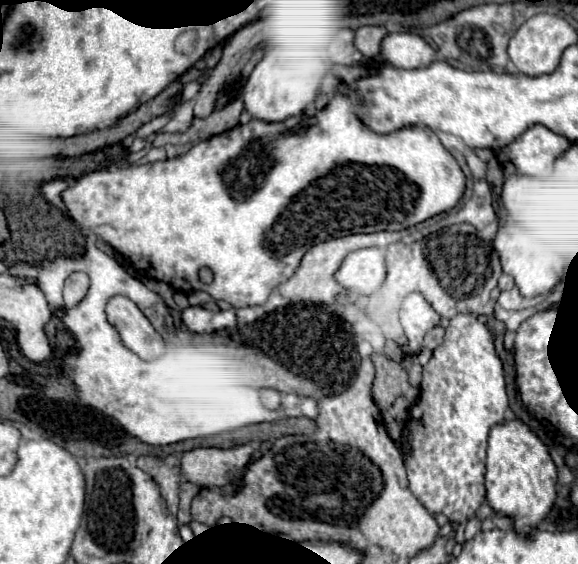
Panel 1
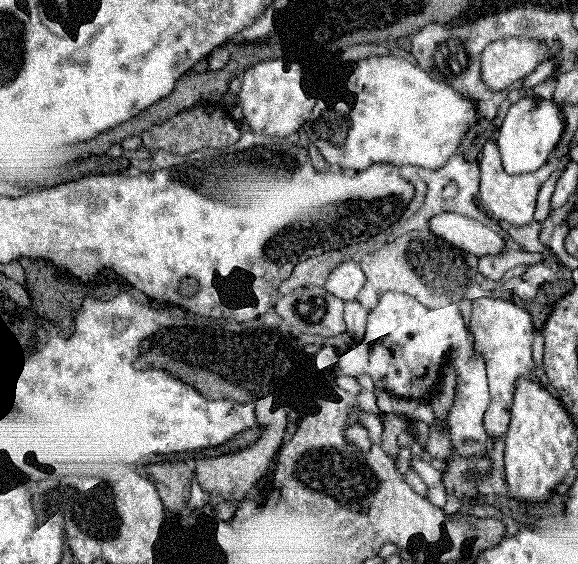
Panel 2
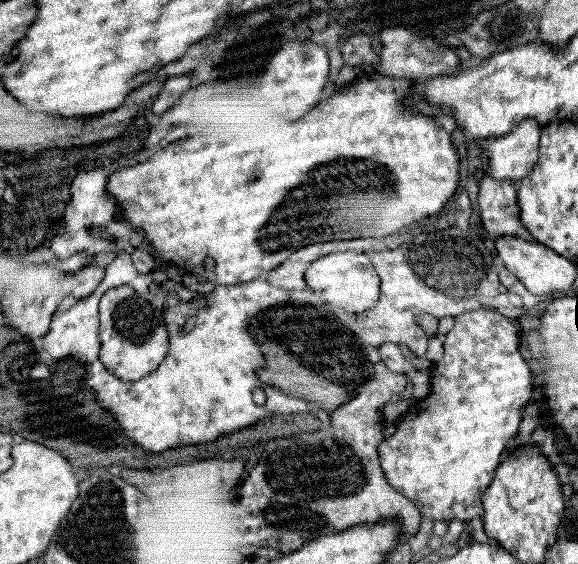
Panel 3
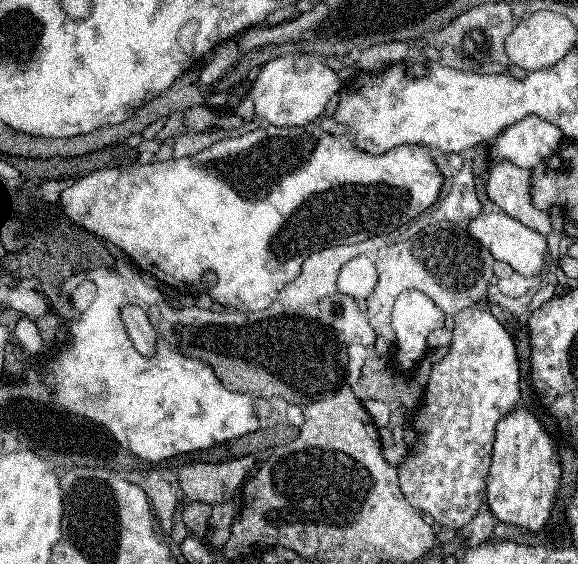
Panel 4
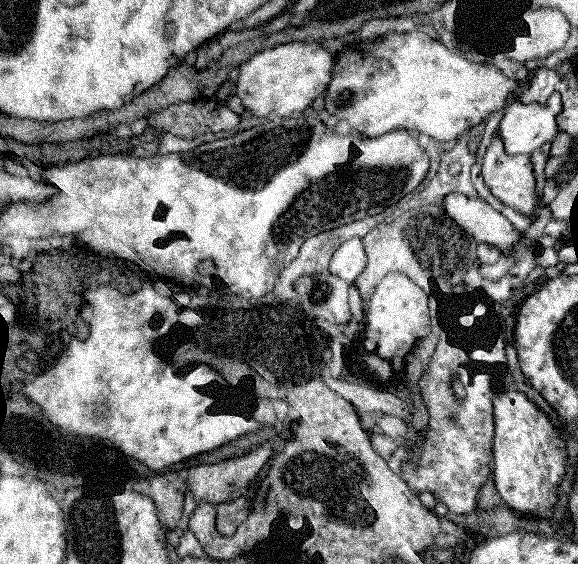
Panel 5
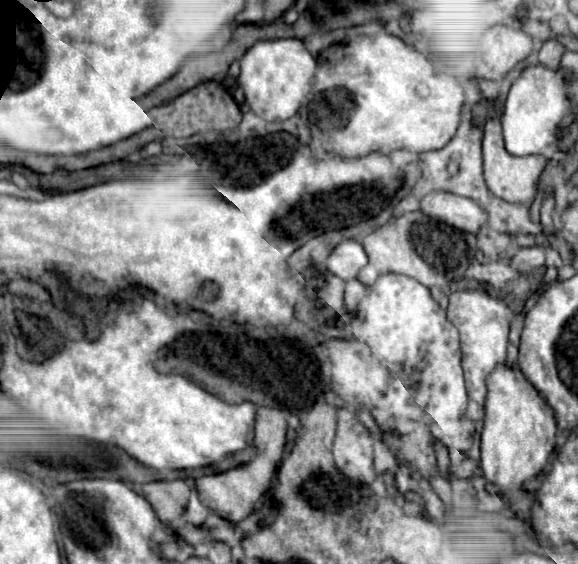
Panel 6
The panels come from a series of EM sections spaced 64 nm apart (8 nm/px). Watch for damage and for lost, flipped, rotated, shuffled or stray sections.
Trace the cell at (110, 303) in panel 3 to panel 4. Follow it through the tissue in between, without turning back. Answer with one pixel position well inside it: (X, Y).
(142, 334)

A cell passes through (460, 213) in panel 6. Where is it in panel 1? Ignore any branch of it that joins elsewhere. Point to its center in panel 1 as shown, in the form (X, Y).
(539, 272)

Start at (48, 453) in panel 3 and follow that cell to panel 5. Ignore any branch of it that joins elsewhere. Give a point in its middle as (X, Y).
(3, 558)

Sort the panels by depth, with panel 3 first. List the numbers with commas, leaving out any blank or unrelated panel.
3, 1, 4, 5, 2, 6

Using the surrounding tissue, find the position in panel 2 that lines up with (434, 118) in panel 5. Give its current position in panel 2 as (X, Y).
(422, 143)

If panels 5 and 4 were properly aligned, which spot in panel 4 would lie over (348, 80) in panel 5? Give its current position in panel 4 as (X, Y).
(346, 100)

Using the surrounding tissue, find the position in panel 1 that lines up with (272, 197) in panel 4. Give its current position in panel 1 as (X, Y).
(265, 193)

